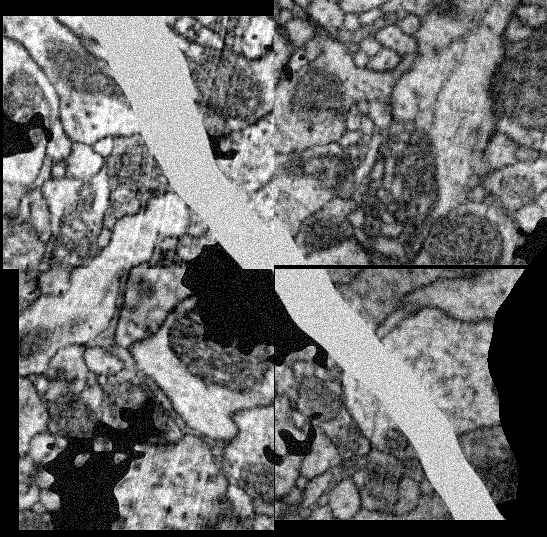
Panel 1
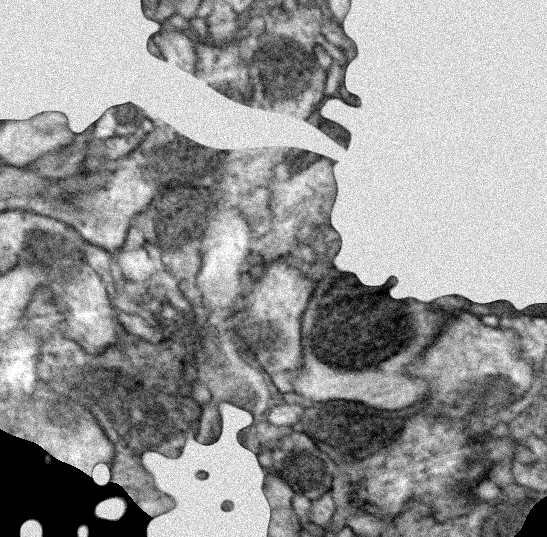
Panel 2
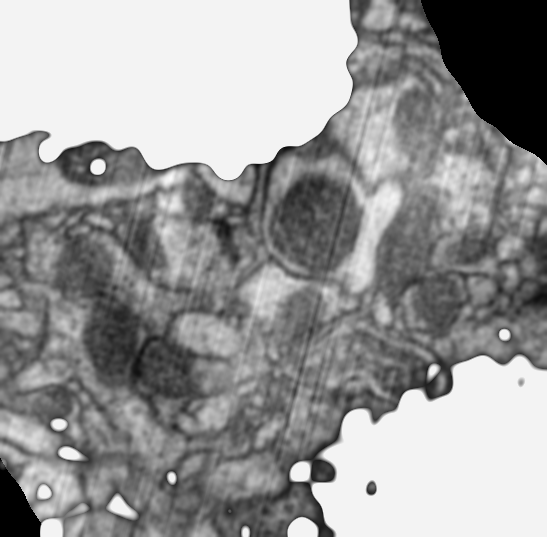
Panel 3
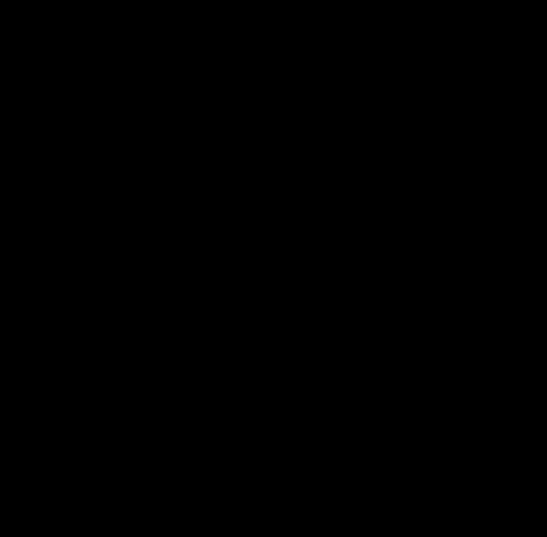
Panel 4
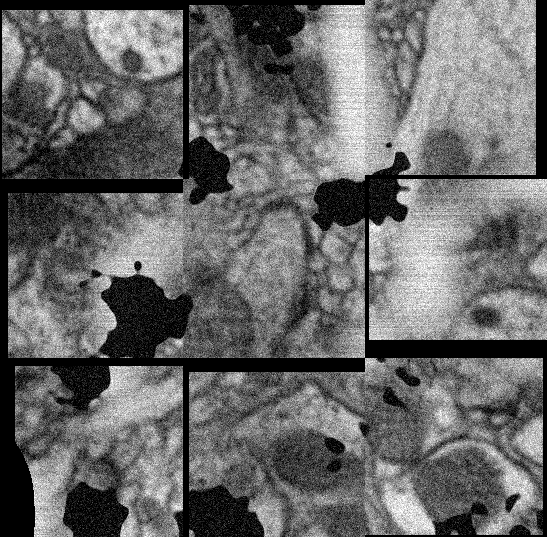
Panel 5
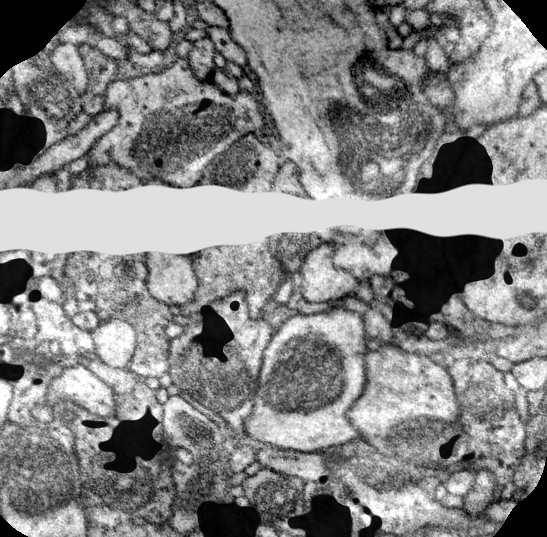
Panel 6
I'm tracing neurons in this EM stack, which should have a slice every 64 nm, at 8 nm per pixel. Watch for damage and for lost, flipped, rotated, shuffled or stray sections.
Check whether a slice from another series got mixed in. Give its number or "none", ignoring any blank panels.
none

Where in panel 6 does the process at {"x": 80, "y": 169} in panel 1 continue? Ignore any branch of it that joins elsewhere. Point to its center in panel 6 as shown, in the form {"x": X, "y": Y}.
{"x": 115, "y": 341}

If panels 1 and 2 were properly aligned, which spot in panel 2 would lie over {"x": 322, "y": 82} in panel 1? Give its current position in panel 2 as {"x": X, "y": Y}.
{"x": 277, "y": 54}

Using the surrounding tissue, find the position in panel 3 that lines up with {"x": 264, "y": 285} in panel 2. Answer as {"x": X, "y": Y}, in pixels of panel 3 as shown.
{"x": 256, "y": 304}

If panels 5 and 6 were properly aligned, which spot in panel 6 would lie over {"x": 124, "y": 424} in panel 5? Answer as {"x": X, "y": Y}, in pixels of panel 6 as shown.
{"x": 5, "y": 314}

